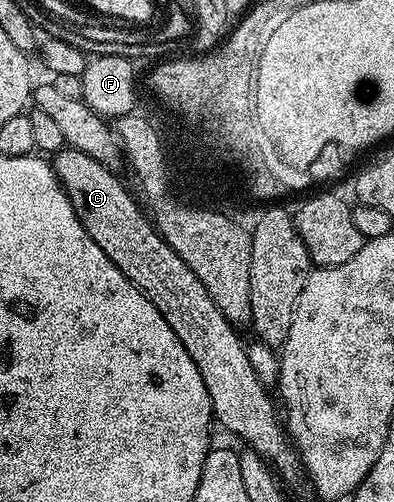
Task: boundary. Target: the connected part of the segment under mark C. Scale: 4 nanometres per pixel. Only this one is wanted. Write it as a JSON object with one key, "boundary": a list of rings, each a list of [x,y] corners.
{"boundary":[[[65,149],[55,152],[51,160],[52,169],[60,178],[60,185],[68,195],[70,205],[74,205],[74,213],[78,221],[86,229],[86,233],[95,243],[100,246],[102,253],[122,269],[122,273],[128,278],[133,287],[145,295],[150,302],[162,313],[166,325],[174,329],[178,341],[190,353],[194,365],[198,365],[198,373],[202,373],[202,385],[206,385],[206,393],[210,393],[210,405],[217,424],[220,423],[232,435],[237,435],[251,450],[257,451],[268,466],[278,472],[279,478],[285,484],[296,483],[300,479],[300,463],[302,467],[302,455],[295,451],[288,442],[286,427],[283,422],[276,420],[276,407],[272,404],[269,388],[262,381],[258,381],[254,365],[248,360],[248,349],[245,340],[236,336],[237,328],[225,319],[223,313],[214,305],[214,297],[206,293],[206,285],[194,277],[190,265],[174,253],[174,249],[156,231],[156,224],[146,214],[145,208],[138,202],[137,196],[124,188],[124,183],[112,172],[111,166],[94,161],[86,153],[75,149]]]}

